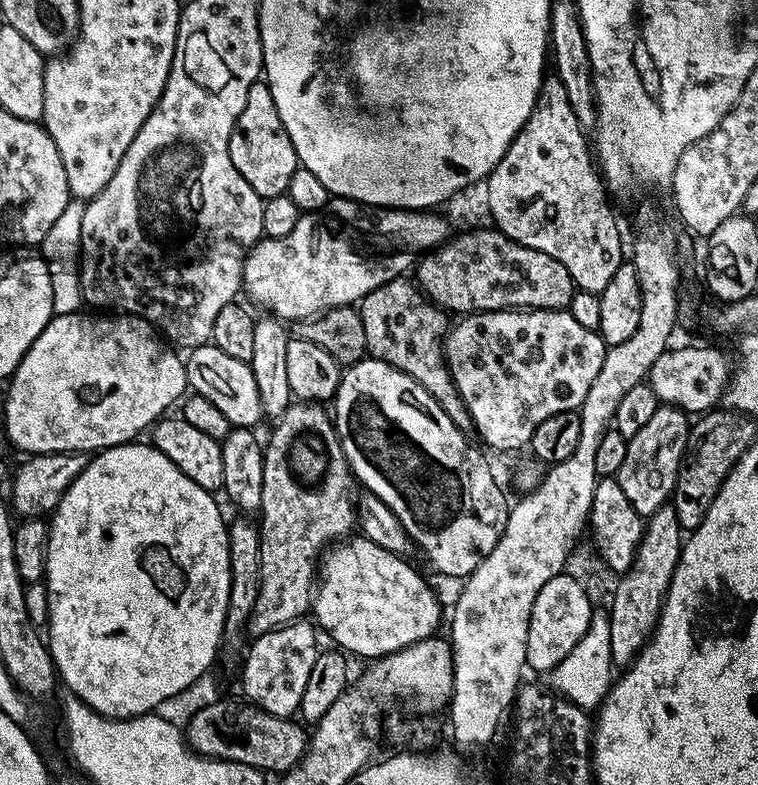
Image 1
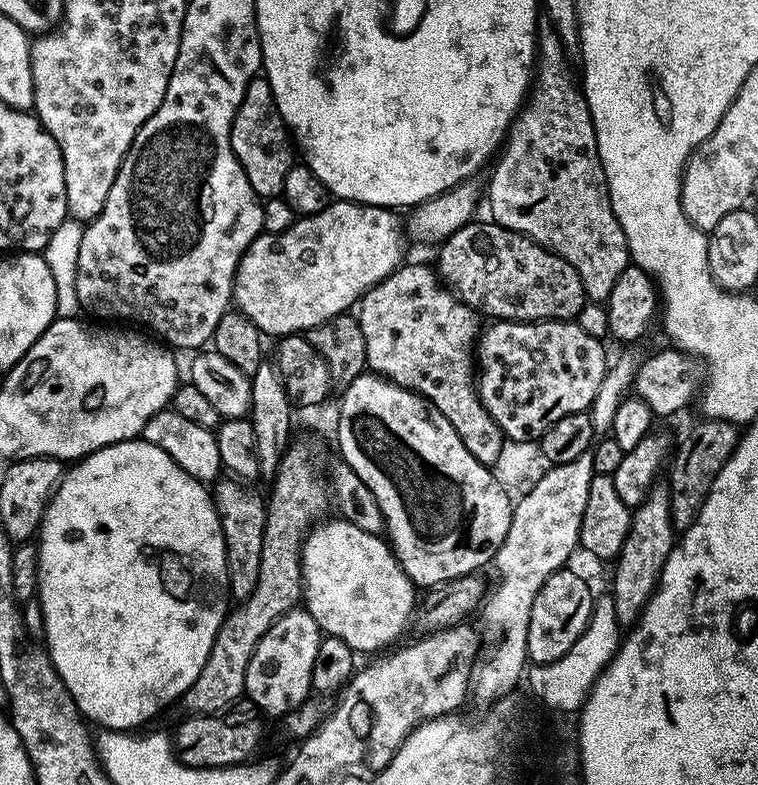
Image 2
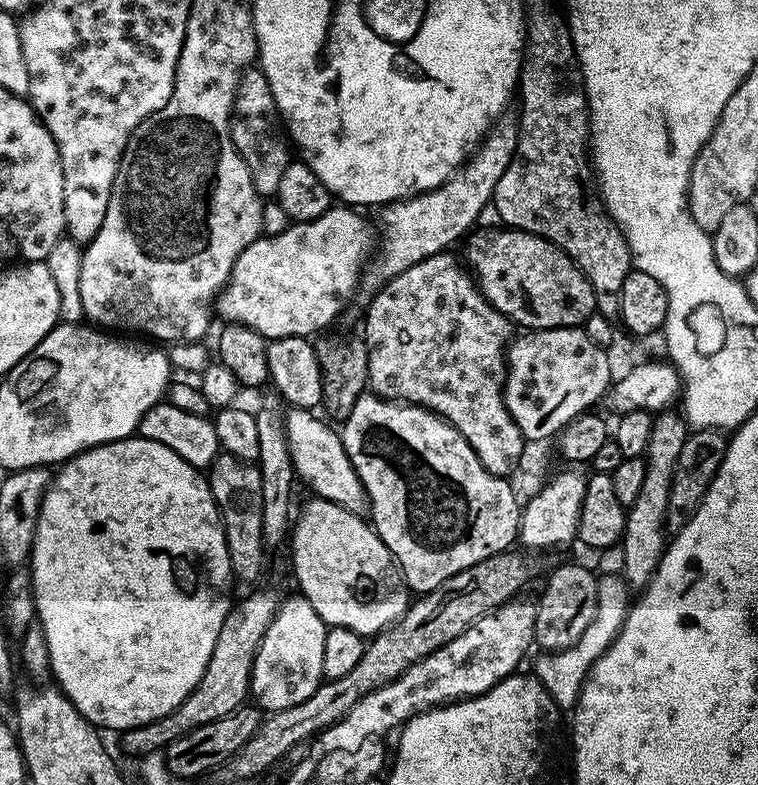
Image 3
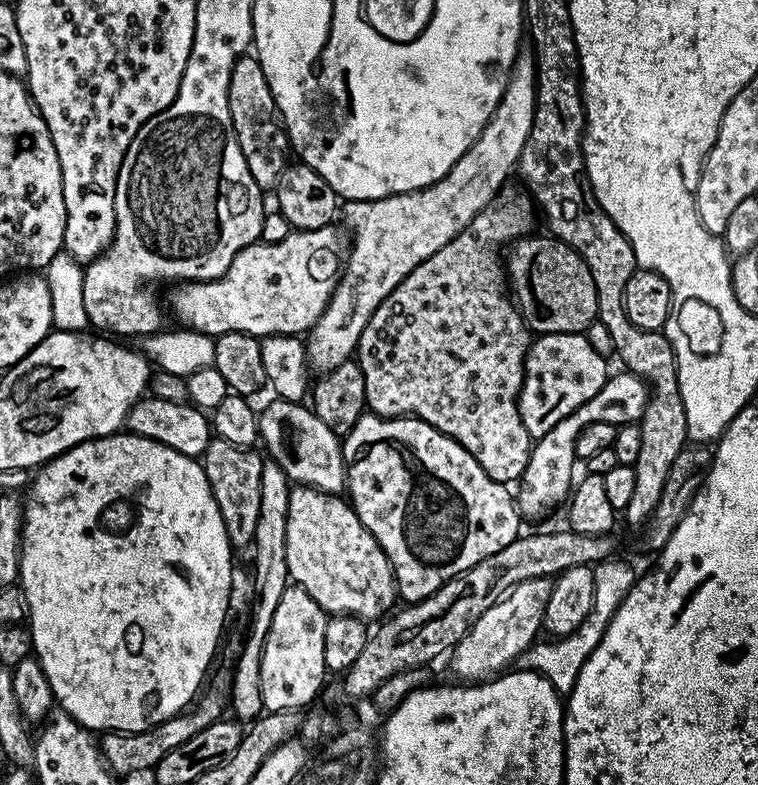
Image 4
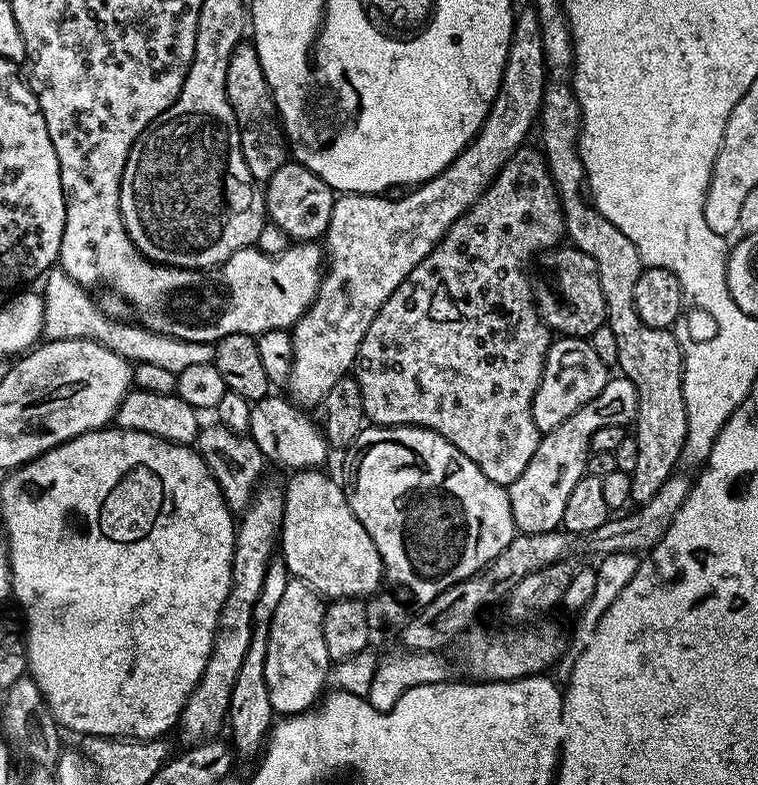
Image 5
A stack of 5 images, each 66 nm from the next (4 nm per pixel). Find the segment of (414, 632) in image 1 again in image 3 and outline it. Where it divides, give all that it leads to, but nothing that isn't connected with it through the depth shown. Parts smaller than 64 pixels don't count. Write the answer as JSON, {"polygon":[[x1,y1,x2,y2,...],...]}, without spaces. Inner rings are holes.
{"polygon":[[311,499,305,502,304,509,297,516,295,513,290,528,292,572,300,583,299,595,305,596,310,606,318,610,318,618,322,618,325,624,354,630,359,636,371,638,403,616,410,603,410,589,404,583,390,550,365,517,350,514,350,510,329,500]]}

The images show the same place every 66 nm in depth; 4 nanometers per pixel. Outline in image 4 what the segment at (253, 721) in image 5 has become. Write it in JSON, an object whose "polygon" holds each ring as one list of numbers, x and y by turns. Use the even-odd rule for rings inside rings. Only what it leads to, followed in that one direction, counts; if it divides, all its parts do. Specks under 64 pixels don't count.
{"polygon":[[273,462,262,466,262,510,258,514,258,530,254,541,252,556,252,580,256,583,256,593,252,596,252,621,248,624,248,637,244,640,244,649,236,660,236,670,230,674,230,708,241,721,248,722,264,712,262,702,262,650,266,646,266,634,270,634,270,622,274,622,274,610,282,598,282,590,290,586,288,567,286,566,286,514,290,506,290,481,288,475]]}

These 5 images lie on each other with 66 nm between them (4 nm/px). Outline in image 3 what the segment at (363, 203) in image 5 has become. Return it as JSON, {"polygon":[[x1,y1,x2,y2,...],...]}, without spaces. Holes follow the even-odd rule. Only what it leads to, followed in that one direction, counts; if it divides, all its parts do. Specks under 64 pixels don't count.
{"polygon":[[505,114,493,124,487,136,480,141,468,159,448,177,447,182,430,189,429,192,421,192,383,205,379,209,378,251,367,261,363,269,362,279,358,284,359,291,364,291,365,297,371,298,389,280,410,270,410,266,451,249,451,244,459,236,467,237,473,231,472,223,483,214,484,207,492,204,492,195,498,186,498,178,506,174,506,166,510,166,514,158,519,137,519,119,515,115]]}

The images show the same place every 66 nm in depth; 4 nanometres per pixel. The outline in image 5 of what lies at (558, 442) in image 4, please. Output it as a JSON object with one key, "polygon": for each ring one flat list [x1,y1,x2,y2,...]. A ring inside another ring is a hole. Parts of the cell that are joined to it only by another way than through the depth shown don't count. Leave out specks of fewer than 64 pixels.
{"polygon":[[620,374,617,375,617,380,616,377,609,379,608,384,602,386,602,394,598,394,598,398,586,402,586,406,582,406,574,414,570,414,570,418,566,418,566,422,562,422,562,426,541,435,538,450,534,450,534,458,530,458,526,470,522,470,522,474,518,474,514,483,507,485,510,510,514,514,514,522,521,533,554,532,563,525,566,501,570,499,574,486,578,486,580,479,586,475,590,455,590,438,594,434,594,430,598,430,602,426,624,428,631,425,635,421,637,410,638,394,632,383]]}

